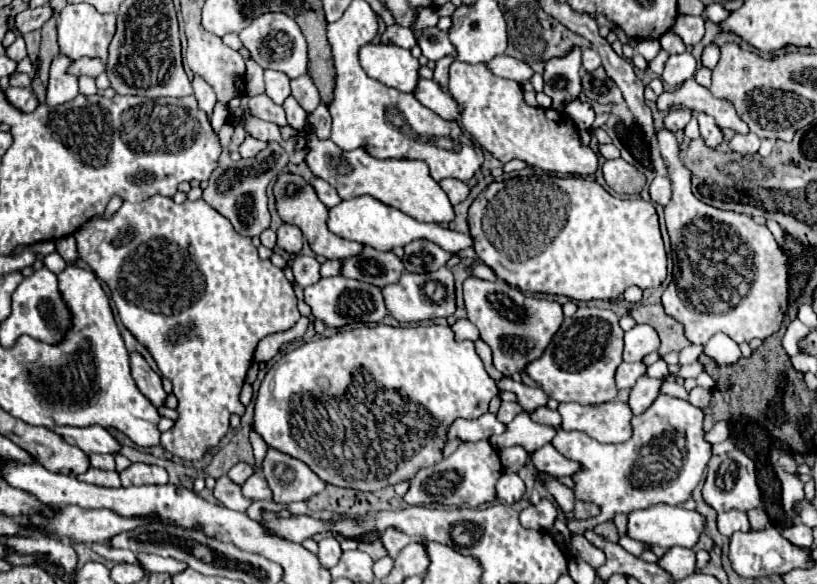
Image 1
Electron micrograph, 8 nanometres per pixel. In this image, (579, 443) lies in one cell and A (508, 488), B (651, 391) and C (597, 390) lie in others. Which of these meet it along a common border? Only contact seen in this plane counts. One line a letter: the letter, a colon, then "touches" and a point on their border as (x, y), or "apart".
A: apart
B: touches (648, 406)
C: apart

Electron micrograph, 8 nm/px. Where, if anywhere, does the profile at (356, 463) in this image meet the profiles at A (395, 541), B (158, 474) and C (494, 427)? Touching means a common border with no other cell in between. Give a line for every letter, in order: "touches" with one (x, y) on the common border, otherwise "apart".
A: apart
B: apart
C: touches (465, 418)

